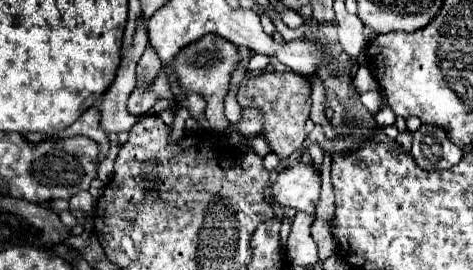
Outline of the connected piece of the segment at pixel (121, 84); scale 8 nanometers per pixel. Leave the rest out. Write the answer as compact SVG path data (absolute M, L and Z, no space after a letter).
M139 18L137 20L137 36L133 36L131 48L121 58L117 78L109 86L109 90L103 94L103 100L99 104L101 128L105 130L105 134L113 134L113 132L119 134L119 132L131 130L141 120L141 118L131 116L127 112L125 104L127 104L129 94L135 88L135 68L137 68L141 54L145 52L147 42L149 42L147 40L147 24L143 18Z

